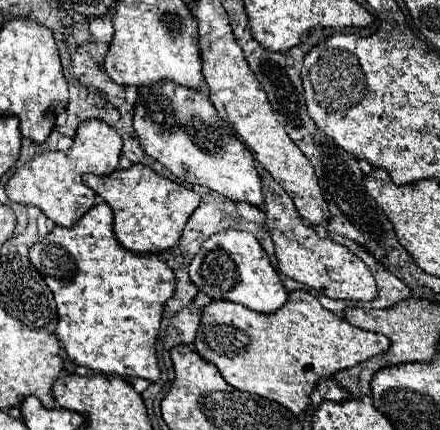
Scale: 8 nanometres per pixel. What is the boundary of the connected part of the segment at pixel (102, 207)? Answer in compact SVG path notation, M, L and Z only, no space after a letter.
M98 202L72 228L56 226L42 242L34 244L28 254L30 262L46 280L58 306L56 338L64 344L68 356L86 368L104 374L144 378L148 382L160 380L160 366L156 360L156 338L160 332L162 310L174 296L174 276L158 254L136 254L118 244L112 232L112 210L106 202Z

